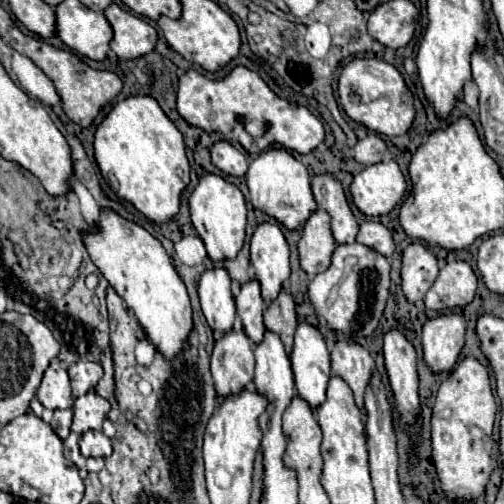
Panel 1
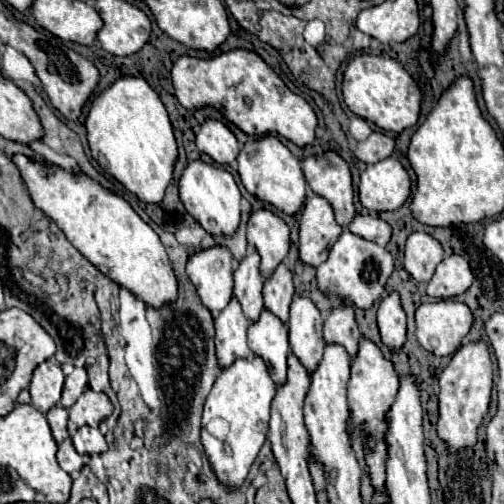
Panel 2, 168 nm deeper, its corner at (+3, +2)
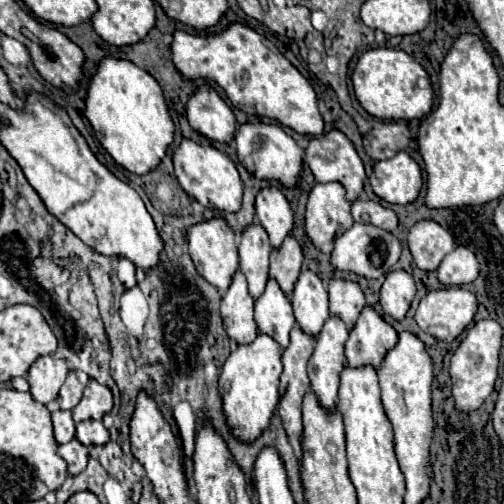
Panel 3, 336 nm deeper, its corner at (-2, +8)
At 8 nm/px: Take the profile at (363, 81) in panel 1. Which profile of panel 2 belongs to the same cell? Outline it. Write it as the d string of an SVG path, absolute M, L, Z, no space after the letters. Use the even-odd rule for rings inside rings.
M361 54L354 57L345 68L341 90L347 108L353 114L377 124L381 130L401 132L419 120L421 90L411 74L387 54Z

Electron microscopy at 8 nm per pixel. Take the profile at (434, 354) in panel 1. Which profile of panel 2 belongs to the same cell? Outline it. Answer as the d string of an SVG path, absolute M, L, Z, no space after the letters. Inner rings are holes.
M439 300L421 304L415 312L417 340L435 356L449 356L467 336L471 322L471 310L463 302Z

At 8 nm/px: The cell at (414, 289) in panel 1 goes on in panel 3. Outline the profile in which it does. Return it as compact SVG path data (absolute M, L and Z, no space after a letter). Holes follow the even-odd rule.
M420 220L408 232L408 246L420 270L432 272L442 258L454 250L454 238L434 220Z

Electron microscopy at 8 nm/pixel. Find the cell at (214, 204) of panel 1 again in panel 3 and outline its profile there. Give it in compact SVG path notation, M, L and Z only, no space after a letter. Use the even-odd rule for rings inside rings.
M182 140L180 148L174 152L174 174L182 186L182 190L198 200L204 208L214 208L222 212L238 212L242 206L242 190L244 184L236 170L236 164L228 158L228 154L216 150L214 146L200 146L192 140Z

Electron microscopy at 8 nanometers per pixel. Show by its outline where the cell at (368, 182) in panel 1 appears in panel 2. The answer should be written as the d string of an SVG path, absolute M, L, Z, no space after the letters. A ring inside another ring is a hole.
M397 156L369 164L361 172L359 200L367 210L397 210L411 194L411 178Z

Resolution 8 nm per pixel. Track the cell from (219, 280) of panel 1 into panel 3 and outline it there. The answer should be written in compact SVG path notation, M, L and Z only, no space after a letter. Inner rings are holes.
M222 218L200 222L188 230L188 244L192 262L196 264L200 276L204 276L204 280L218 288L220 294L224 294L228 290L228 284L232 284L232 276L238 272L238 248L234 240L234 230Z

